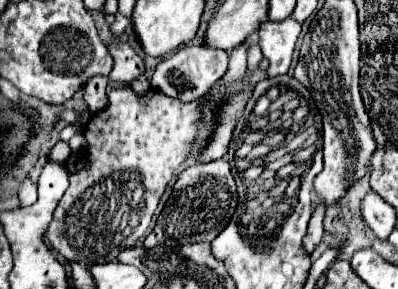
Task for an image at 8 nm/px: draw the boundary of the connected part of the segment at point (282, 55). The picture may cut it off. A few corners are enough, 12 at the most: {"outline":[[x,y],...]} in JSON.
{"outline":[[288,17],[260,25],[268,77],[286,75],[300,35]]}

